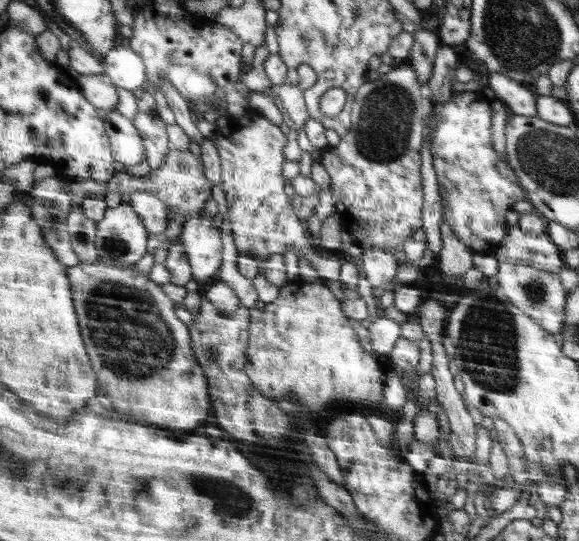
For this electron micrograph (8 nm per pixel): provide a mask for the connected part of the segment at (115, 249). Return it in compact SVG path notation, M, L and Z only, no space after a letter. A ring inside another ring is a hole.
M129 203L109 207L96 224L96 249L99 260L118 267L131 267L143 258L147 227Z

